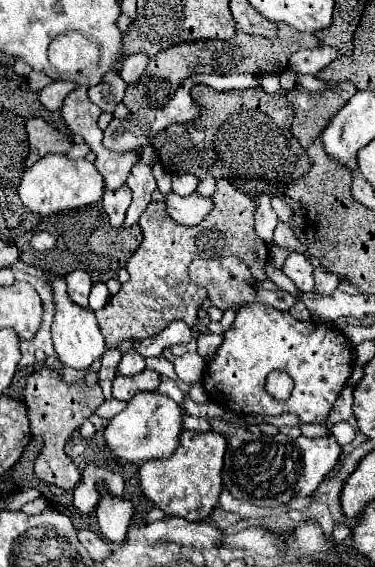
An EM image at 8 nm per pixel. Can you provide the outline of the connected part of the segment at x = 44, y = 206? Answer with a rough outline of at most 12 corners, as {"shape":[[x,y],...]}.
{"shape":[[48,154],[24,172],[22,204],[46,218],[100,202],[88,160]]}

